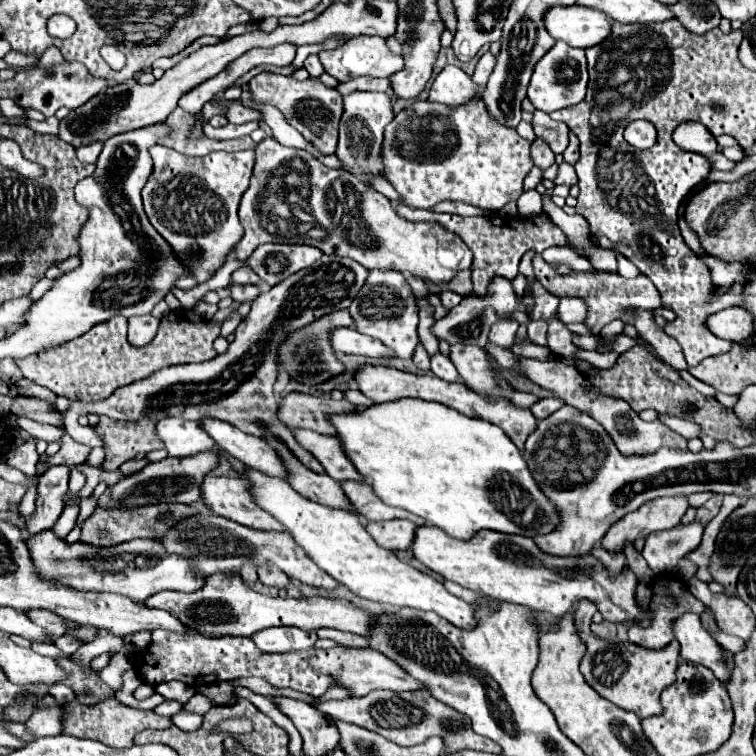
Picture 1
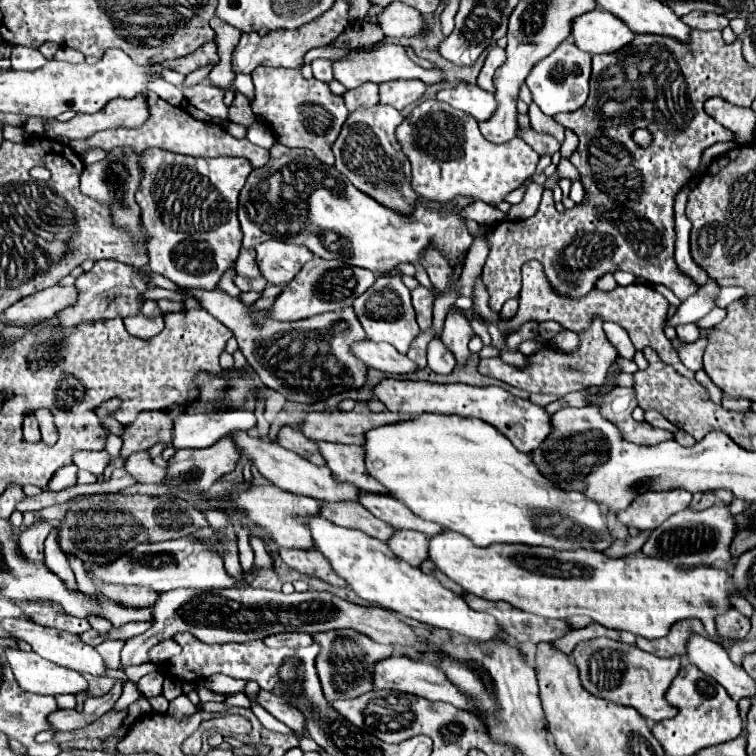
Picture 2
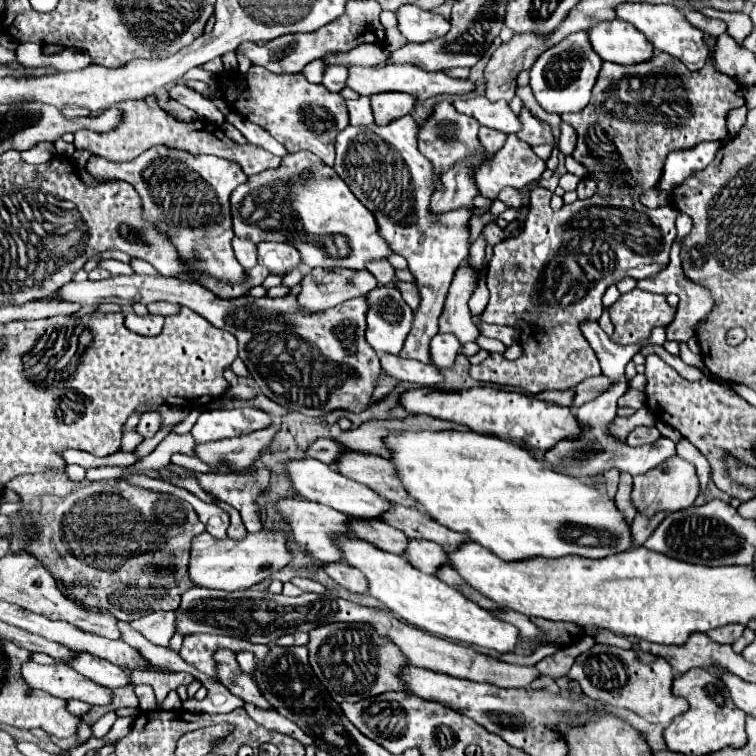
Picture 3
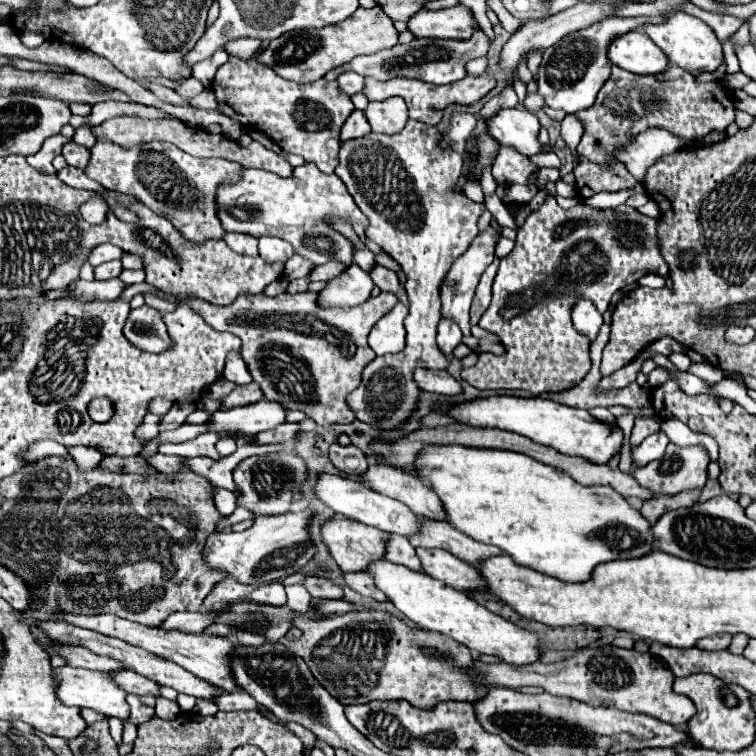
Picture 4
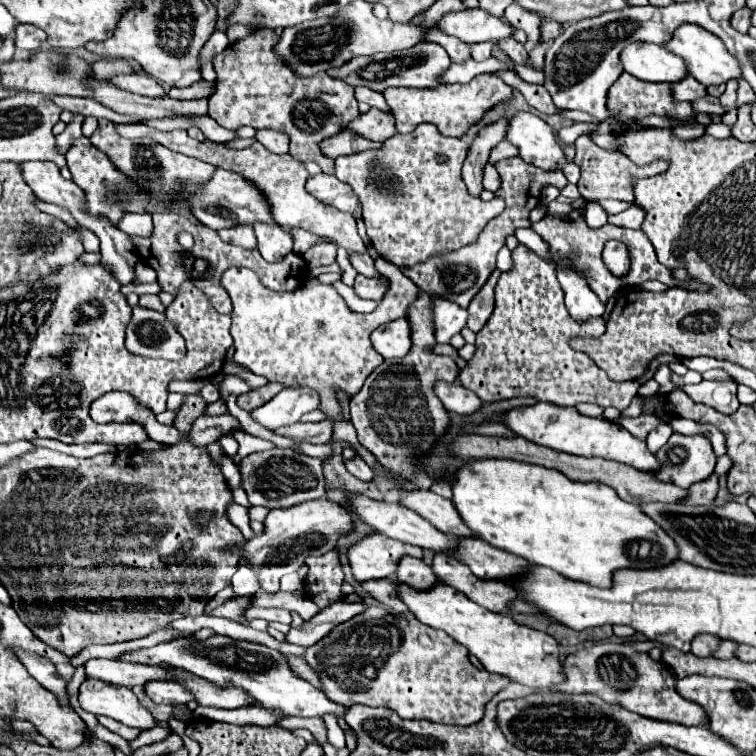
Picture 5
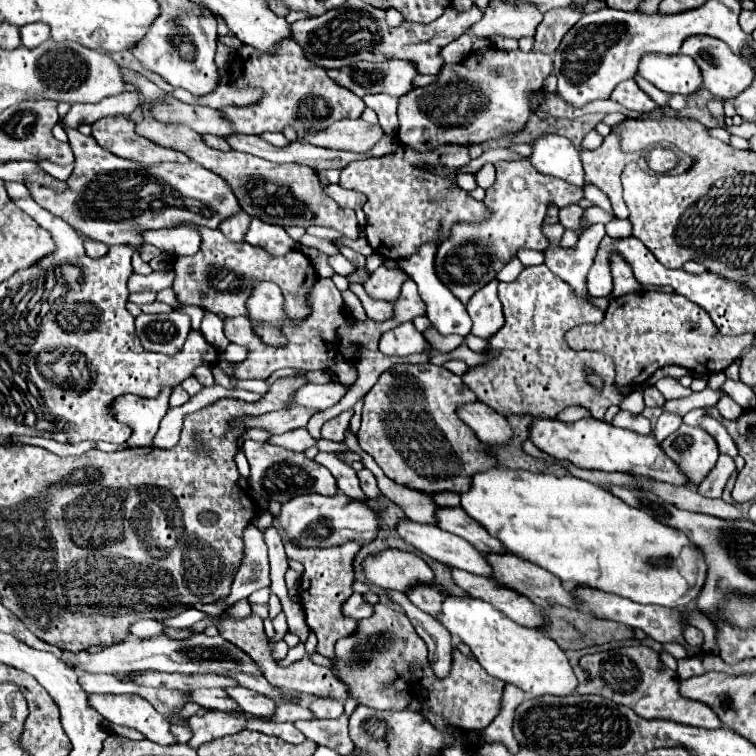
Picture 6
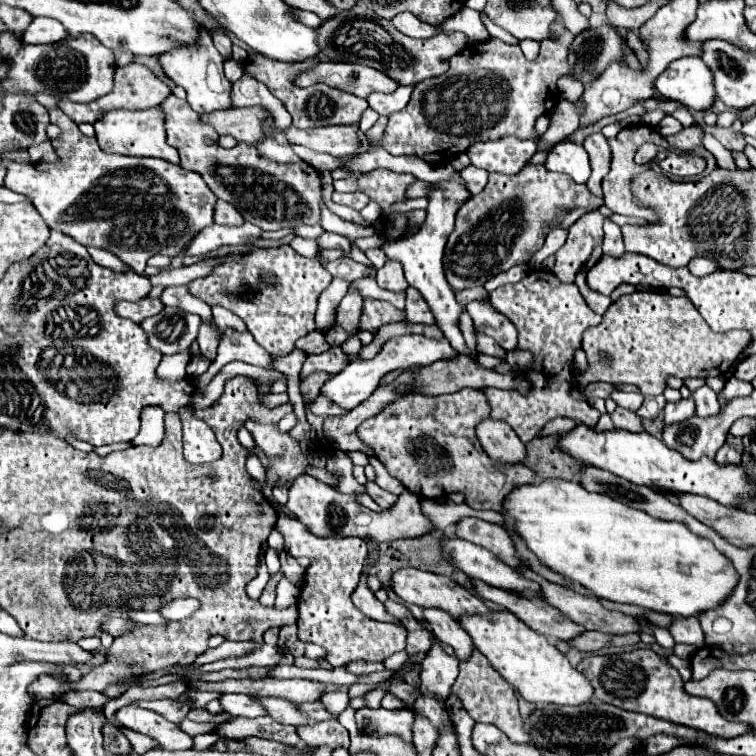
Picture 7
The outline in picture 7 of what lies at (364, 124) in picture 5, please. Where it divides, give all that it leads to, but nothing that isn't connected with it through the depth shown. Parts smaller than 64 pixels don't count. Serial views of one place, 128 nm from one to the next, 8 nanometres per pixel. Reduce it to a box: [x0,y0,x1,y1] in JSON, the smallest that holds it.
[284,124,362,158]

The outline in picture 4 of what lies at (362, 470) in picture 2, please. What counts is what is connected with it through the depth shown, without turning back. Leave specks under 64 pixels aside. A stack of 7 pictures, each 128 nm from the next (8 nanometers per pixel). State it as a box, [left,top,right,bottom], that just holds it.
[360,462,446,520]

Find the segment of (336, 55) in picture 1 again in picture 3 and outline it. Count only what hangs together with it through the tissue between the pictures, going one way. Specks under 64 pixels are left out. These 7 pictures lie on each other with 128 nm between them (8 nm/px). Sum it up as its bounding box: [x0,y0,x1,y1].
[346,64,474,100]

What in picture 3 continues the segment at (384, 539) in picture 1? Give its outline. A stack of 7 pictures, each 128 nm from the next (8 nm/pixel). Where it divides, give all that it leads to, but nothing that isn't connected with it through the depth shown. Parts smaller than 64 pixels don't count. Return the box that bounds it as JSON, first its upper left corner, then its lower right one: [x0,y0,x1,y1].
[404,540,446,574]

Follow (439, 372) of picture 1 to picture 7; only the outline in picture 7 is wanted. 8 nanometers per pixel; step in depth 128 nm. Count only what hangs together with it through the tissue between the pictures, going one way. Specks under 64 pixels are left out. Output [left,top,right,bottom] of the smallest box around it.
[382,178,470,352]

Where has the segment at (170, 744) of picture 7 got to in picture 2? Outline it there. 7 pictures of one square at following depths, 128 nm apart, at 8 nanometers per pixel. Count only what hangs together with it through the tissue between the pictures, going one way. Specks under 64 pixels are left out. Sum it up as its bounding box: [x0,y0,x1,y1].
[6,648,88,694]

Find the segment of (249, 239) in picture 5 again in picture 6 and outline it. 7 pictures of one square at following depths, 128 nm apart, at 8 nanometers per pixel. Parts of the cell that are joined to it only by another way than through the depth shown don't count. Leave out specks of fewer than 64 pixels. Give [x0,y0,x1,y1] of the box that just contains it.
[220,212,250,242]

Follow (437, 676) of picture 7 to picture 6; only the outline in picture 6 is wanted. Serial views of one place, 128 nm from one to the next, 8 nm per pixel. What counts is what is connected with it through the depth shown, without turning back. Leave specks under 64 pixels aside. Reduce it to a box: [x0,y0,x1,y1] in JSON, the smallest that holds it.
[384,590,452,678]

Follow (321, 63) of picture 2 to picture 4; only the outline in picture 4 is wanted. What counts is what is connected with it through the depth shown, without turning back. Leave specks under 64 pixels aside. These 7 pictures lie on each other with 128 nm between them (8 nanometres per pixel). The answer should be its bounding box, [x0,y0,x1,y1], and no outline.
[336,72,364,94]

